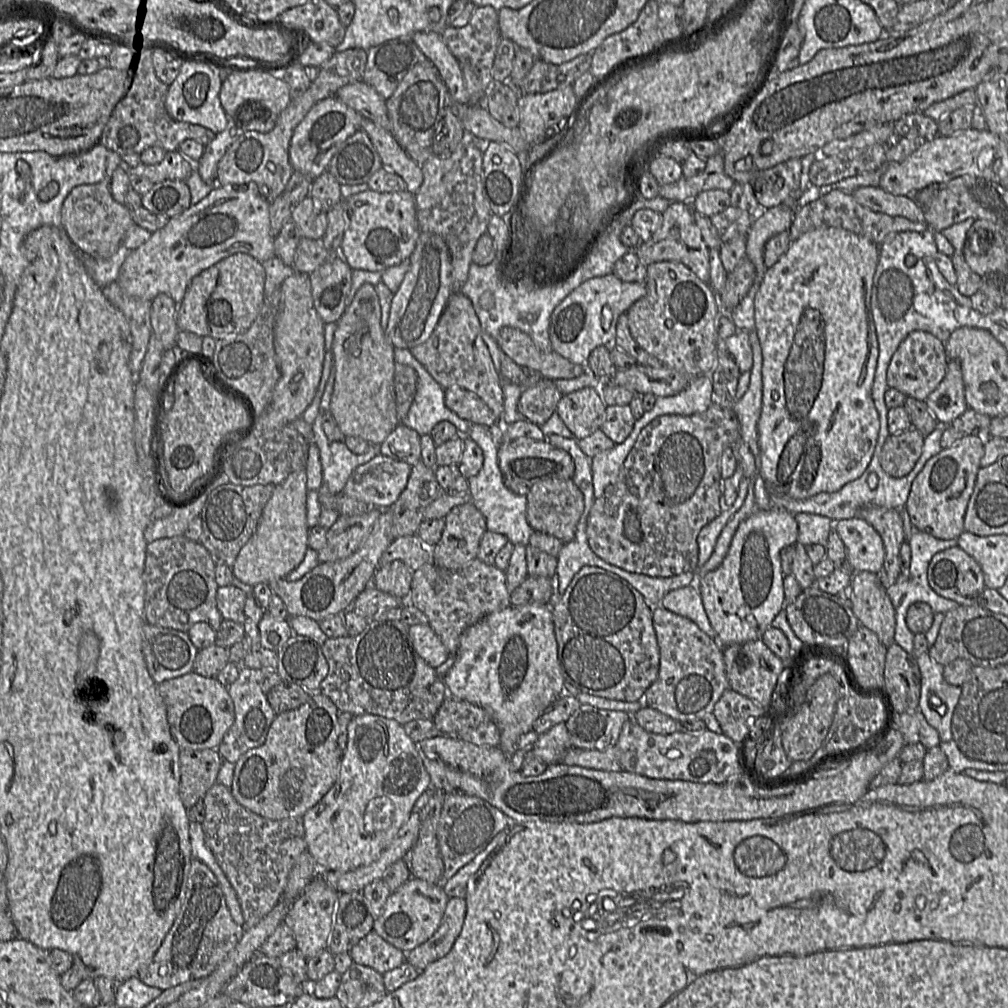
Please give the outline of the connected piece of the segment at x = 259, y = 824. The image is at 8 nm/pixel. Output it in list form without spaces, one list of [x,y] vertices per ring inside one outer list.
[[[217,781],[206,792],[203,802],[205,818],[201,824],[205,843],[236,892],[245,921],[243,927],[251,928],[258,924],[281,900],[289,873],[298,856],[306,850],[303,819],[302,817],[283,820],[264,818],[239,804],[230,788]]]

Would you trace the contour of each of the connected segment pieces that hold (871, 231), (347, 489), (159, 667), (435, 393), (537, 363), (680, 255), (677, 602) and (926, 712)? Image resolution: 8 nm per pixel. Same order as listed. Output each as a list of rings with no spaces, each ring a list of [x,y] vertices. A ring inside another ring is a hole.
[[[838,189],[832,190],[820,196],[818,199],[808,201],[799,206],[794,213],[789,232],[793,241],[804,233],[821,227],[845,229],[872,240],[878,246],[880,246],[890,234],[905,231],[924,232],[928,229],[926,222],[920,223],[902,216],[890,216],[885,213],[875,212],[858,203],[852,193]]]
[[[379,453],[367,463],[353,470],[343,488],[343,493],[366,503],[370,508],[389,509],[405,489],[411,467],[405,462],[394,460]]]
[[[147,623],[143,627],[142,650],[156,684],[192,672],[198,654],[188,633]]]
[[[395,348],[394,361],[413,368],[417,374],[415,397],[401,424],[422,436],[430,435],[431,430],[438,422],[448,421],[457,428],[460,434],[466,435],[471,424],[446,407],[444,403],[445,389],[413,357],[410,349]]]
[[[505,326],[496,339],[500,349],[516,364],[550,380],[572,379],[585,371],[585,366],[564,358],[555,351],[543,352],[522,330]]]
[[[673,201],[662,213],[662,217],[662,224],[653,236],[648,241],[641,242],[635,249],[630,250],[635,250],[639,260],[645,266],[661,261],[680,262],[696,274],[700,280],[708,283],[710,278],[710,249],[696,225],[691,204]]]
[[[696,582],[668,592],[662,598],[660,606],[677,615],[688,618],[709,637],[717,639],[717,634],[705,612]]]
[[[928,653],[916,657],[921,673],[921,689],[918,709],[927,723],[939,734],[941,742],[952,740],[951,722],[954,709],[961,696],[962,687],[947,683],[943,677],[944,666],[935,662]]]

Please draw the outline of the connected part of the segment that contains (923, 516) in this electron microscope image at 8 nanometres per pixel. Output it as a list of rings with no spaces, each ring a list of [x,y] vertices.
[[[977,435],[963,436],[949,448],[931,457],[912,482],[904,505],[915,530],[940,540],[957,539],[964,531],[964,516],[973,492],[980,460],[987,438]]]

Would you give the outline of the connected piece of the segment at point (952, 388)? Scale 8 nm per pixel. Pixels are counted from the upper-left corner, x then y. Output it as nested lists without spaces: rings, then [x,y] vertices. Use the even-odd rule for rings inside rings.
[[[947,361],[946,375],[925,402],[939,425],[950,424],[969,409],[959,361]]]

